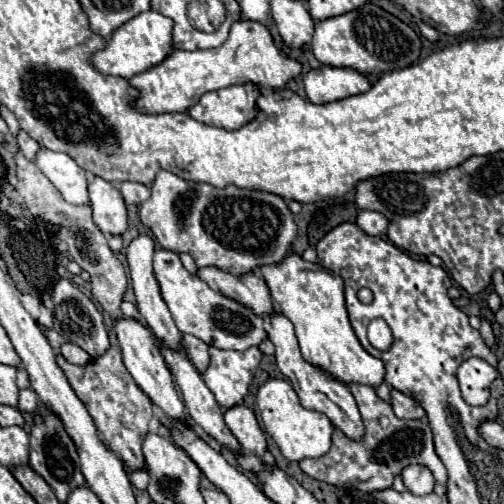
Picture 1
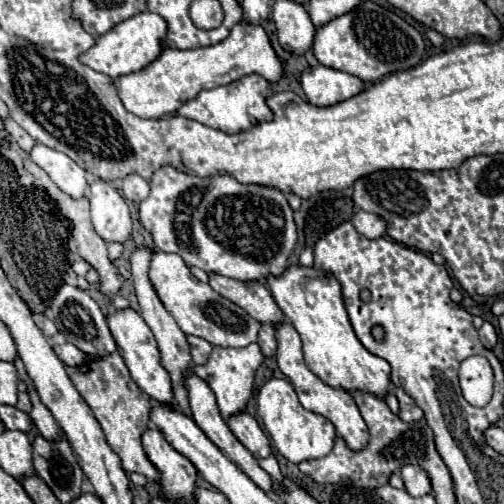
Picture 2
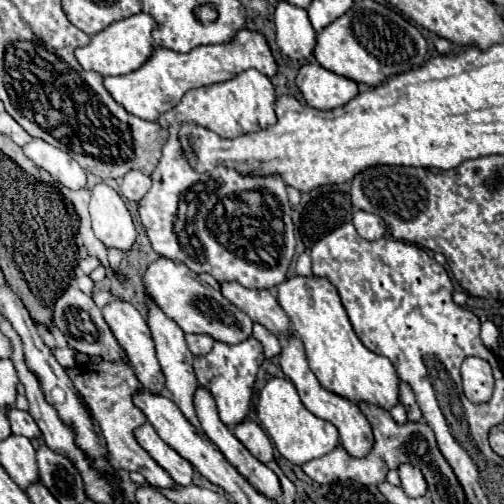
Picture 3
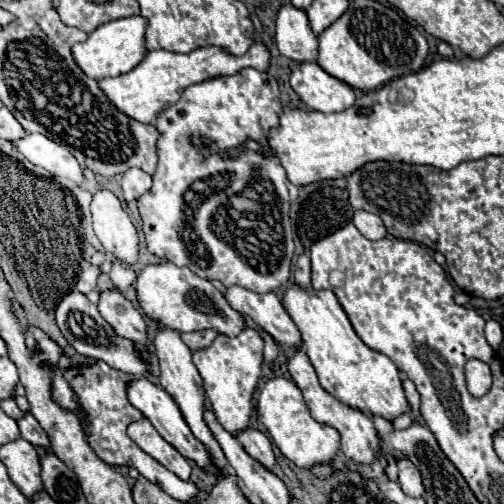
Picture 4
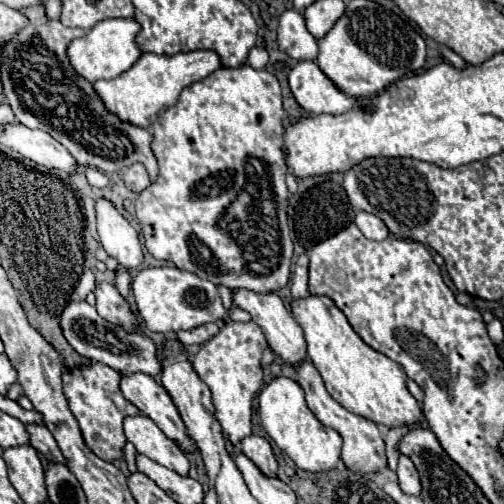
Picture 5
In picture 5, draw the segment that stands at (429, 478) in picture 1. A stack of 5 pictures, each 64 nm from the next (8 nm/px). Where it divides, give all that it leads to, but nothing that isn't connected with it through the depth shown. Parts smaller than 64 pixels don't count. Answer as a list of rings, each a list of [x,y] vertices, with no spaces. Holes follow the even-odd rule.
[[[400,456],[398,460],[398,480],[400,480],[400,488],[404,494],[412,494],[412,496],[420,496],[420,478],[418,478],[418,470],[414,468],[412,460],[408,456]]]

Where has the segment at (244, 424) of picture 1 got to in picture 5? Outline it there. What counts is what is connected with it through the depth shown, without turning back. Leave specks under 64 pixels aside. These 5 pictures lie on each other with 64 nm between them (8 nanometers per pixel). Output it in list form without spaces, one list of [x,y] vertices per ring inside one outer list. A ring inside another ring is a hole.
[[[246,436],[242,438],[240,442],[240,450],[266,474],[266,476],[276,476],[276,470],[278,470],[278,462],[274,458],[274,452],[272,452],[272,446],[266,438],[262,436]]]

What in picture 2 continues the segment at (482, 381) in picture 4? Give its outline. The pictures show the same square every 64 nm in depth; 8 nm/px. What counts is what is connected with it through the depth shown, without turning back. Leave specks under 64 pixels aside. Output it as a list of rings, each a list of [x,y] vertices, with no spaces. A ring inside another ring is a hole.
[[[478,356],[464,360],[458,378],[460,378],[462,394],[472,406],[484,406],[490,400],[493,372],[488,360]]]

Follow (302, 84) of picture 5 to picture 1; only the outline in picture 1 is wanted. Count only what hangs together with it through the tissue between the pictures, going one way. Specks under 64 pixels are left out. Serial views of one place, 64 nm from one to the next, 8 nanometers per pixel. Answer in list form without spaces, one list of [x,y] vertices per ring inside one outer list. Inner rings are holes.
[[[322,66],[304,76],[304,90],[310,102],[326,104],[370,90],[370,80],[350,68]]]

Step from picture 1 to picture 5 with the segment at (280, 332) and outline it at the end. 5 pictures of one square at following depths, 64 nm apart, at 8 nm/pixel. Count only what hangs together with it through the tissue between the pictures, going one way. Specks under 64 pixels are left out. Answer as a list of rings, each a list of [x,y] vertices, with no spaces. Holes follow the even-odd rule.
[[[308,358],[304,362],[300,362],[300,364],[296,364],[296,374],[298,374],[296,382],[304,390],[306,404],[312,410],[312,414],[316,416],[316,420],[320,420],[328,428],[334,428],[342,436],[342,440],[344,440],[344,446],[342,446],[342,462],[346,464],[346,468],[348,470],[356,470],[356,472],[362,472],[362,474],[382,470],[386,466],[386,452],[384,452],[384,440],[380,436],[378,426],[372,420],[366,420],[362,416],[356,416],[350,410],[346,410],[342,404],[338,404],[326,392],[324,382],[320,380],[318,370],[314,368],[314,364]]]

